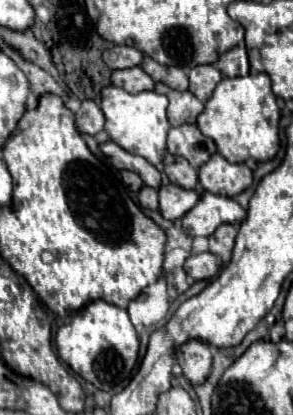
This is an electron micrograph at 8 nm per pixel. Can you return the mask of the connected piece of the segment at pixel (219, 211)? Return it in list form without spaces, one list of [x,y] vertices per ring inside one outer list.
[[[203,192],[199,204],[195,204],[195,208],[191,208],[191,212],[181,218],[181,222],[183,232],[189,236],[211,236],[217,226],[241,222],[245,216],[247,212],[233,198]]]

